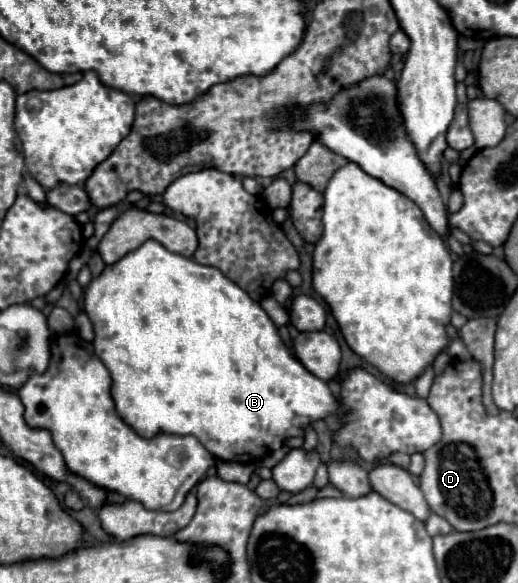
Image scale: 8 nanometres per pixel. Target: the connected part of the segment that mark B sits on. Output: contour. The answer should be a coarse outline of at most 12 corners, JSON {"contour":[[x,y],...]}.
{"contour":[[220,269],[84,293],[116,411],[254,463],[338,409]]}

